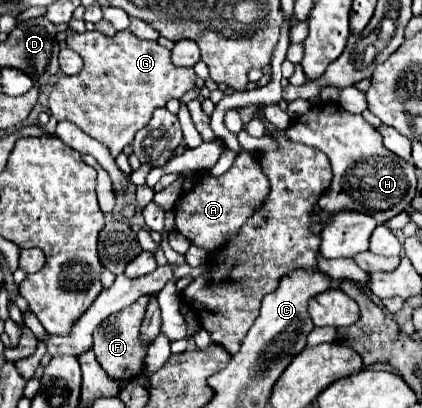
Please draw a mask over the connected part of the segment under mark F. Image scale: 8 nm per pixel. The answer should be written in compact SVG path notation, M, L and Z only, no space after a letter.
M140 297L130 307L104 319L102 325L94 331L94 347L92 349L96 353L96 361L106 371L106 375L114 381L132 381L140 373L144 373L144 357L146 357L148 343L140 341L140 325L146 315L146 305L148 305L148 297Z

